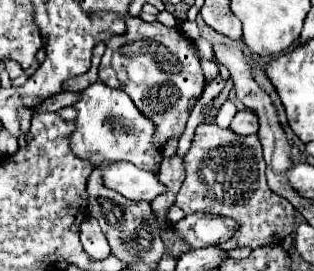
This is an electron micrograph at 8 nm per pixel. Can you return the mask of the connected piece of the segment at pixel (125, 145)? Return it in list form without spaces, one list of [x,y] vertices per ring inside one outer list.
[[[98,81],[78,91],[78,101],[72,107],[78,115],[74,119],[76,129],[70,135],[70,147],[78,157],[88,159],[92,165],[100,165],[102,161],[130,161],[146,171],[160,165],[162,155],[152,145],[154,125],[136,109],[122,89],[110,89],[106,83]]]

